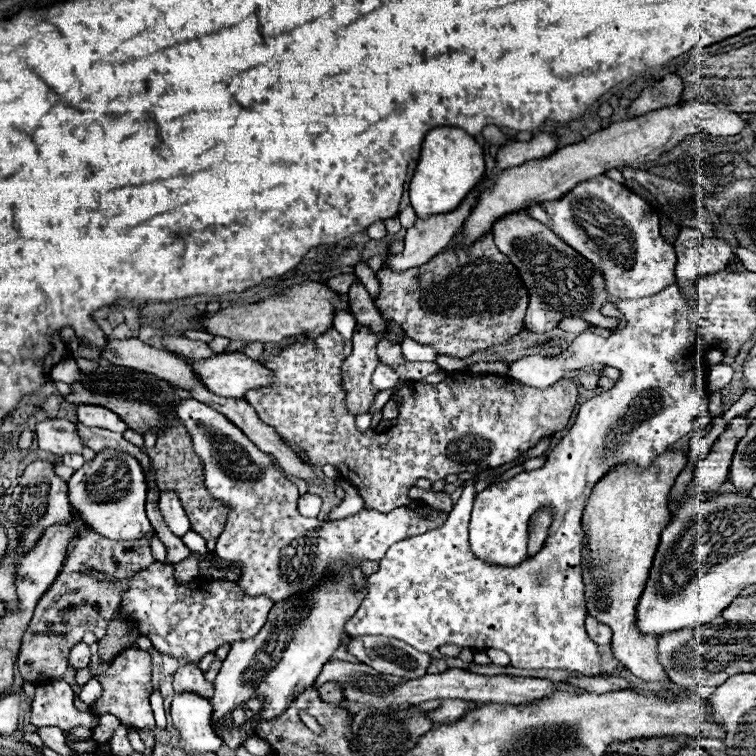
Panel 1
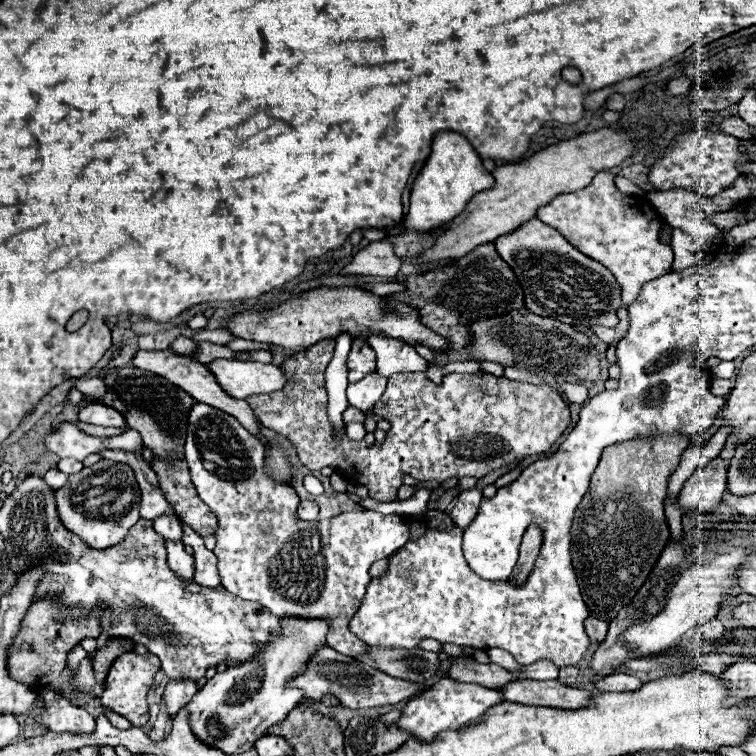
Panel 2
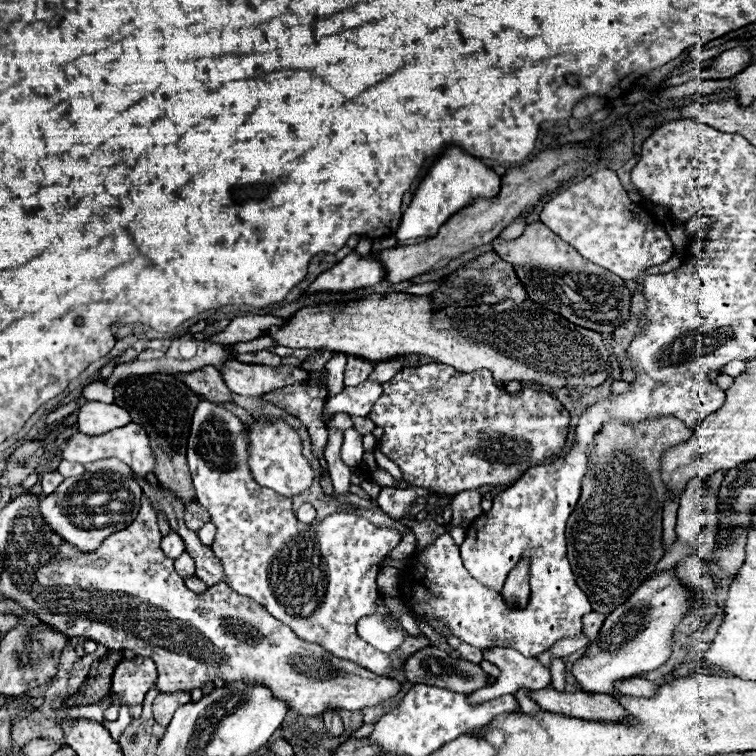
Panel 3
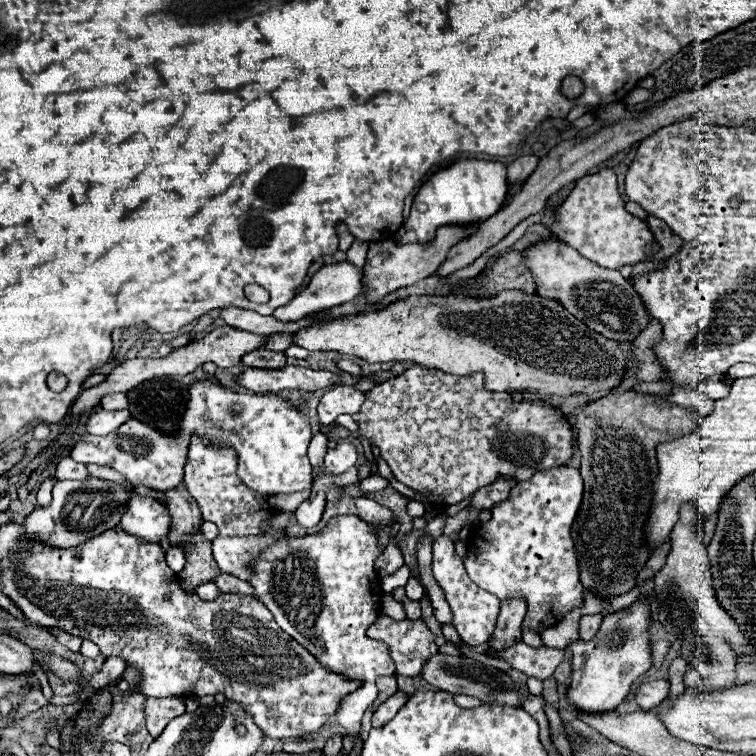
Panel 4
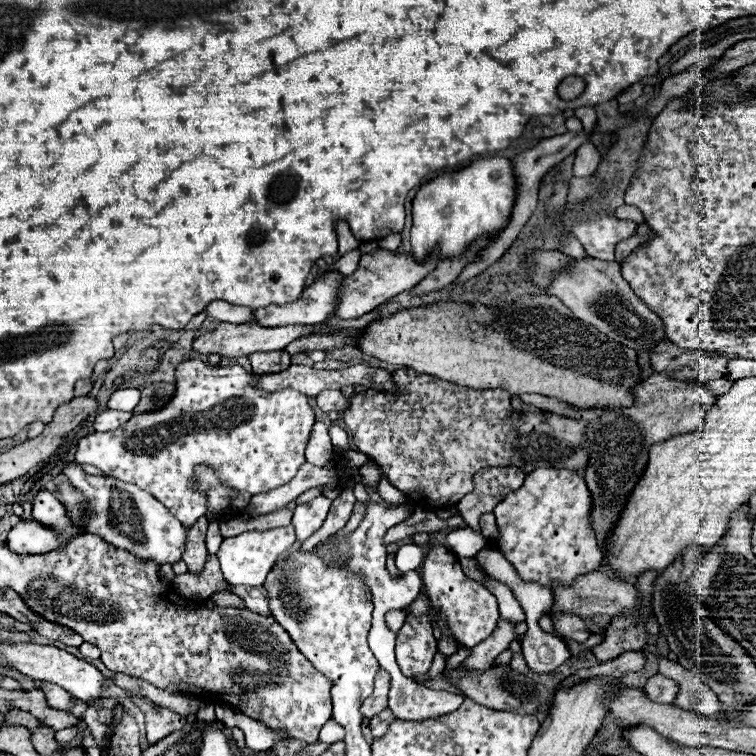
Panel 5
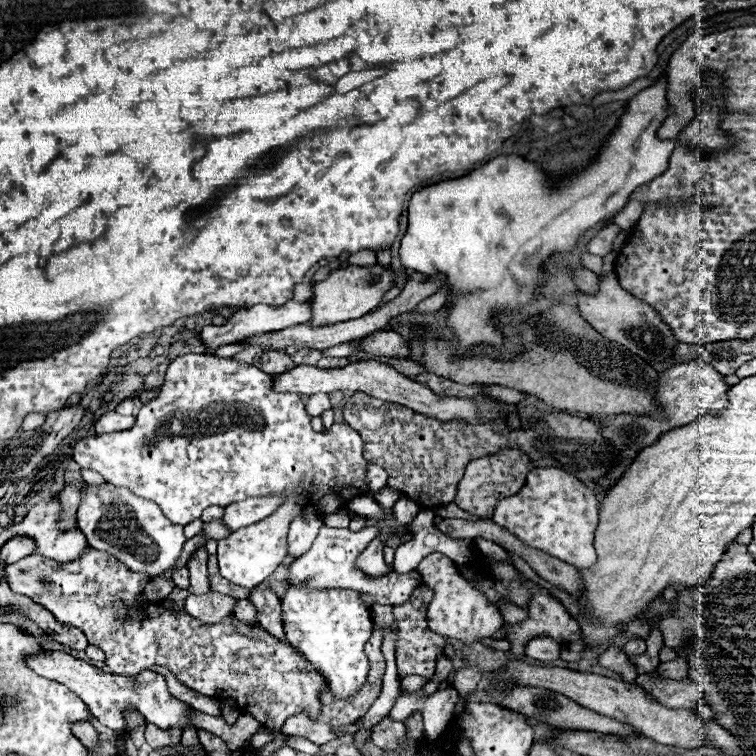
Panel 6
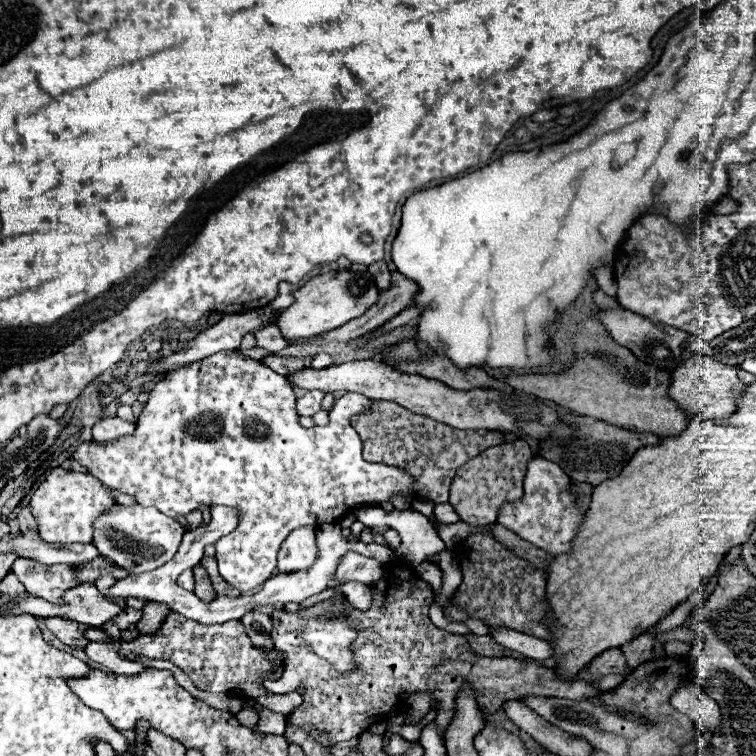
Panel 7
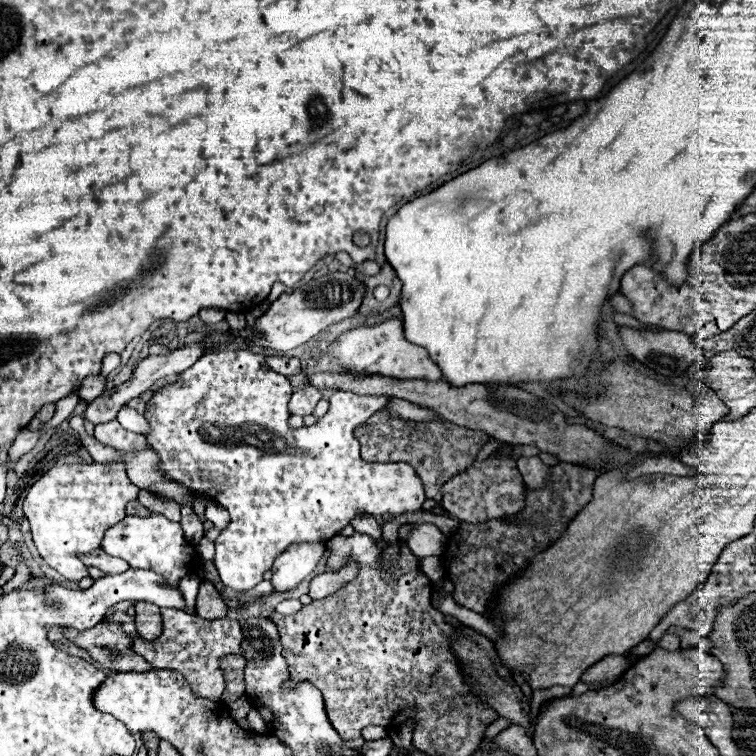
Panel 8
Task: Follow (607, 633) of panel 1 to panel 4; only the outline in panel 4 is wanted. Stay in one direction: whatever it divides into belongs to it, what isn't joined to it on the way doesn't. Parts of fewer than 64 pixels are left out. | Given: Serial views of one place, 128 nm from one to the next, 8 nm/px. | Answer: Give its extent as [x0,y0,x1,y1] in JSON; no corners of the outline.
[578,614,602,640]

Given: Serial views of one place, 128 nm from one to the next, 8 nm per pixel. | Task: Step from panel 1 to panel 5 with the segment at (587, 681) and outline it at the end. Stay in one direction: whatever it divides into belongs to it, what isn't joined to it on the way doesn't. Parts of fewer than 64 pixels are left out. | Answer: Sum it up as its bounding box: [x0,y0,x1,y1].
[644,674,678,704]

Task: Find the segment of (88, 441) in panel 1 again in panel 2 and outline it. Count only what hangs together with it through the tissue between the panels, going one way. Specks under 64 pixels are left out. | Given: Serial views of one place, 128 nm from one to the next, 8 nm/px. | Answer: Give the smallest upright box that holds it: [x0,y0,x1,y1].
[100,448,174,520]

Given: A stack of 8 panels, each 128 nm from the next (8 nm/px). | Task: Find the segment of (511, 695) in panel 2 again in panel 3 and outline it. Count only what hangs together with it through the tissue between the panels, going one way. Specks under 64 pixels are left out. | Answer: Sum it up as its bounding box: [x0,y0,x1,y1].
[528,686,626,722]

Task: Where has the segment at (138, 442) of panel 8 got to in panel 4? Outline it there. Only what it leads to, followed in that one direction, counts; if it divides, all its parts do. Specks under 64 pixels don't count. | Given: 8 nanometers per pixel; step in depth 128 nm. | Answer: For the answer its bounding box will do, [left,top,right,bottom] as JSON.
[86,410,130,434]

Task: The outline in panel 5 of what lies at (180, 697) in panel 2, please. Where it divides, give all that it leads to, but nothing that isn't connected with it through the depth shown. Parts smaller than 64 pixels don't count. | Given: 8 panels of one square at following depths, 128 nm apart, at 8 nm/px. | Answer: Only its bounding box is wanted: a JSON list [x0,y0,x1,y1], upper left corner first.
[128,692,186,744]

